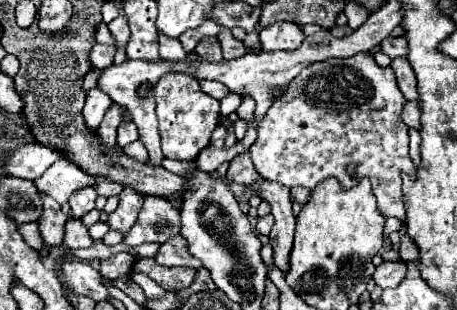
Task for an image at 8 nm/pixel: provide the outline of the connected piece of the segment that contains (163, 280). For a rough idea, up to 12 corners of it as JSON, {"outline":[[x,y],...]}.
{"outline":[[152,257],[138,259],[134,271],[146,273],[166,291],[186,289],[192,267],[162,267]]}

